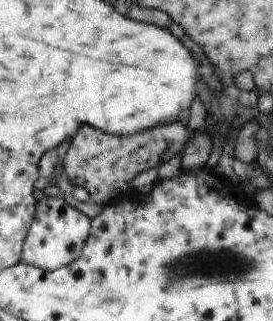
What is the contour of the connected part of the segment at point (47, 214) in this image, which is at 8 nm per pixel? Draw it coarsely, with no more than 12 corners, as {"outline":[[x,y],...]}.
{"outline":[[45,197],[22,261],[46,271],[81,256],[91,219]]}

